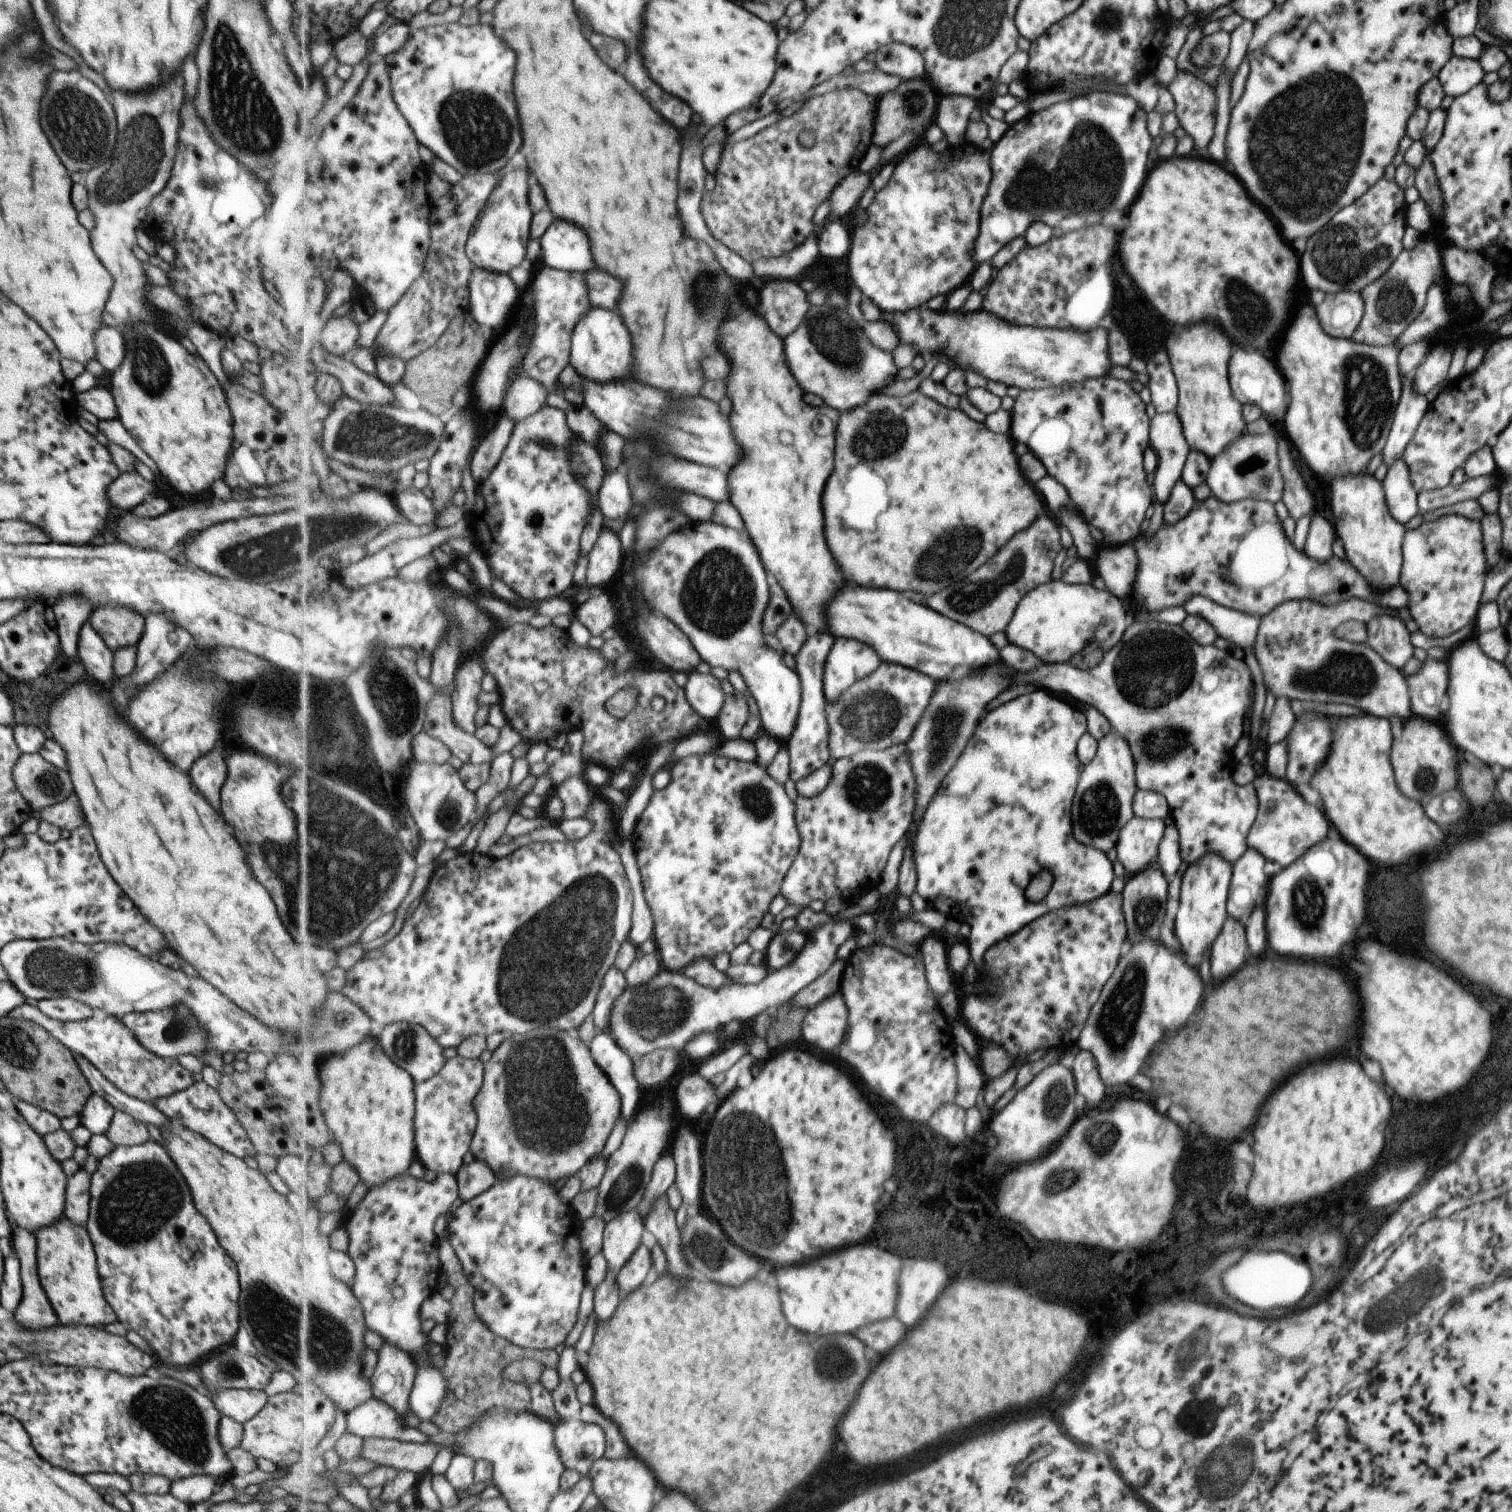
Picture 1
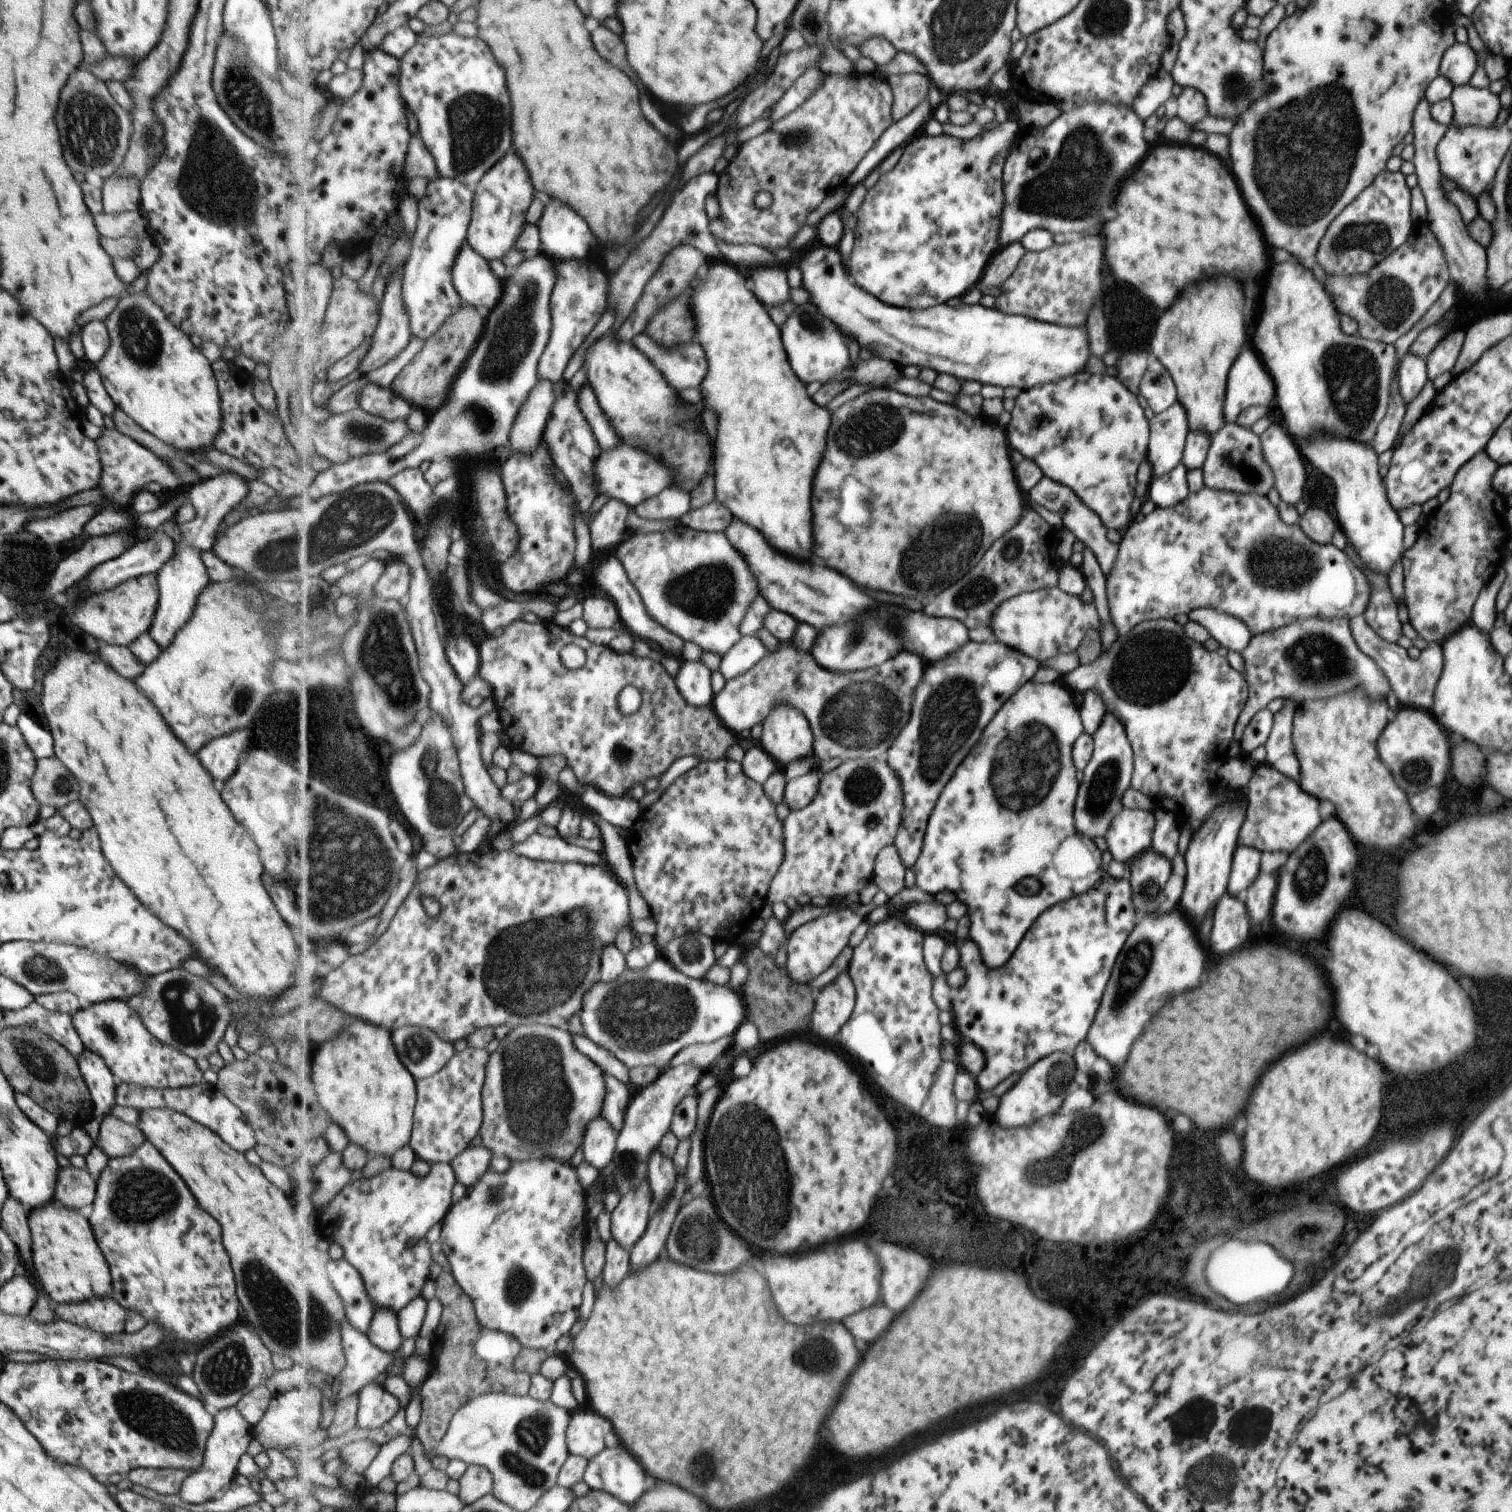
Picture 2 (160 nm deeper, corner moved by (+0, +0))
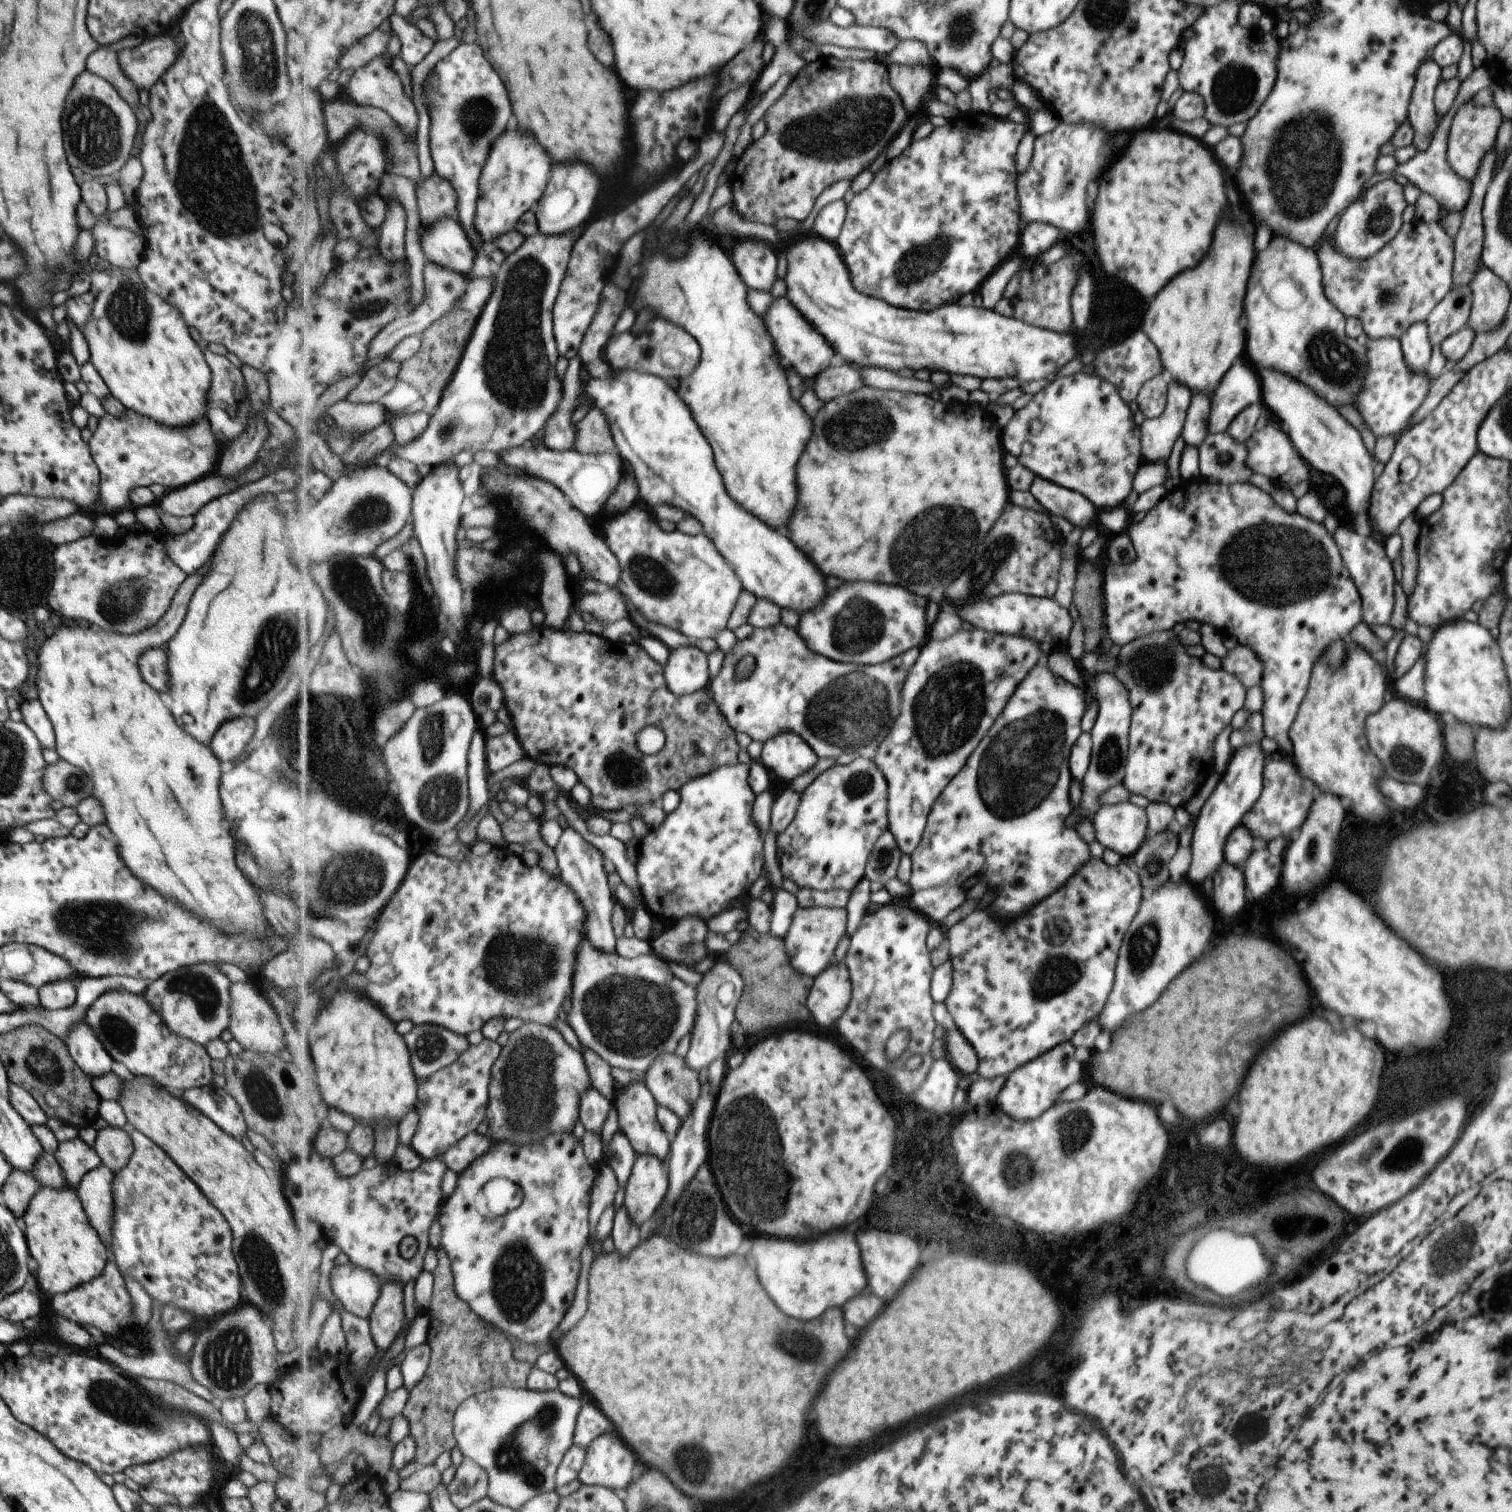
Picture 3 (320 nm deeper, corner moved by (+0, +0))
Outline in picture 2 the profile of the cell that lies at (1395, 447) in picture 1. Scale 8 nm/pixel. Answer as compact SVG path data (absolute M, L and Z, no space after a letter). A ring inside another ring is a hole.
M1405 353L1397 369L1398 389L1404 403L1413 400L1425 382L1427 382L1426 364L1424 358Z

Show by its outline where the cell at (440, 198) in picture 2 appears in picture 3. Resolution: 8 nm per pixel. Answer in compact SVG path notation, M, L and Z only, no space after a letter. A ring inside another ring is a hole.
M434 168L431 175L421 179L416 185L416 193L419 200L421 222L426 224L435 219L445 217L459 220L458 218L458 194L455 187L443 178Z

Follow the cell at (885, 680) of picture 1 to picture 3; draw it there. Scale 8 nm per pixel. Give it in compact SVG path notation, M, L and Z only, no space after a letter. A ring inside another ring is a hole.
M781 623L769 628L754 627L752 633L739 639L735 648L725 657L719 674L711 680L709 691L731 726L737 732L745 732L752 740L765 744L777 735L789 731L802 736L823 757L835 757L833 746L841 746L837 754L857 752L861 757L873 758L896 725L902 711L903 687L921 654L922 647L915 647L911 652L904 652L903 656L897 656L895 660L879 666L843 664L813 652L800 632L793 627ZM747 655L756 658L755 670L750 677L738 681L737 662ZM817 742L825 742L828 749L819 750Z

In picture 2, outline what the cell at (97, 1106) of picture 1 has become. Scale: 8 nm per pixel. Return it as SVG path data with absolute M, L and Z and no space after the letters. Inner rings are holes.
M85 1048L76 1056L76 1061L92 1100L93 1117L105 1118L109 1107L115 1103L113 1095L116 1083L112 1072L99 1055Z

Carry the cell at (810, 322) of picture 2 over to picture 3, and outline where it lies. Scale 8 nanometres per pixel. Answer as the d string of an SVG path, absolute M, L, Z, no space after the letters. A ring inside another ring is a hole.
M775 298L775 302L771 304L765 320L767 320L767 330L771 332L771 336L775 340L775 346L779 348L779 354L803 378L813 378L831 364L831 360L835 356L833 348L829 346L829 342L815 328L809 326L809 322L801 316L801 312L787 298Z

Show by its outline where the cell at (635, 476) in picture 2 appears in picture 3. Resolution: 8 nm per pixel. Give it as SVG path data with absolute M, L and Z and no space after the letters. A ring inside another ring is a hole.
M526 443L522 447L501 452L501 460L513 468L527 470L530 475L557 484L567 498L571 500L571 504L579 512L583 512L585 516L601 516L605 504L623 478L623 460L621 460L621 454L617 449L603 452L603 454L582 454L578 451L559 452L559 450L547 448L545 445L535 447Z

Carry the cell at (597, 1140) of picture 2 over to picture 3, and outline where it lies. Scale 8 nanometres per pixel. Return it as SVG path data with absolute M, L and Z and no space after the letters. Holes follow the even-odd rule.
M589 1087L583 1092L580 1102L580 1122L585 1126L585 1130L602 1134L604 1122L613 1106L615 1106L613 1101L595 1087Z

